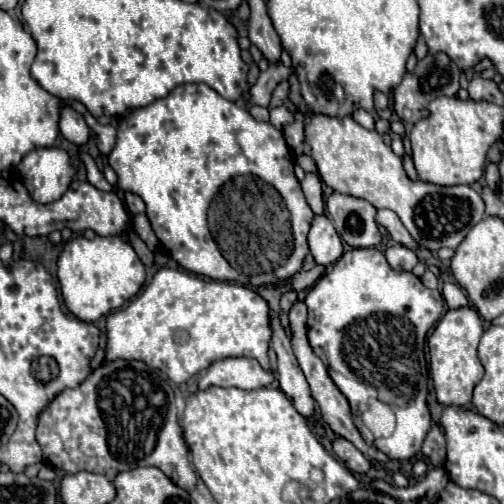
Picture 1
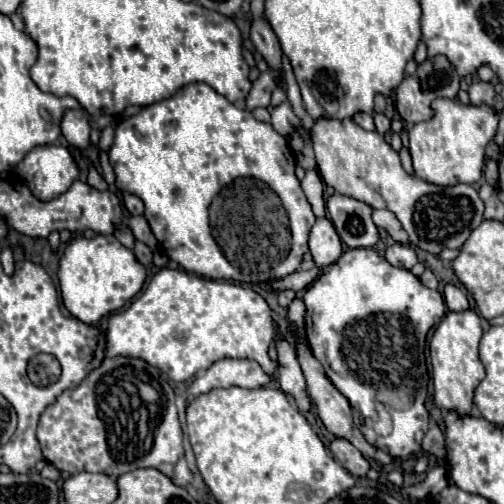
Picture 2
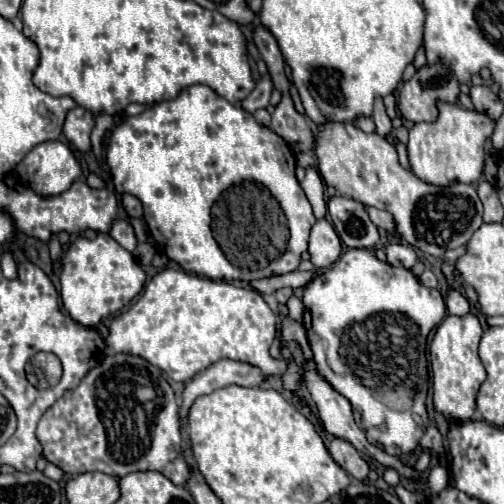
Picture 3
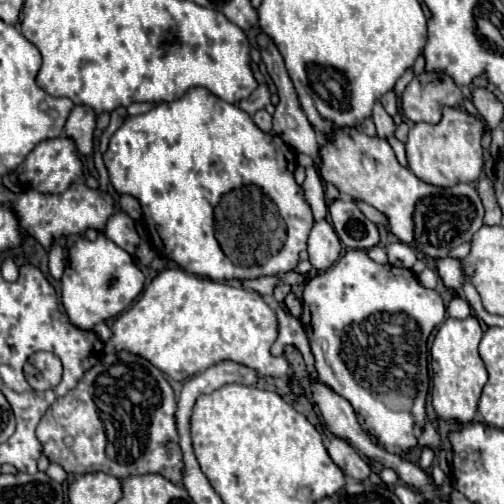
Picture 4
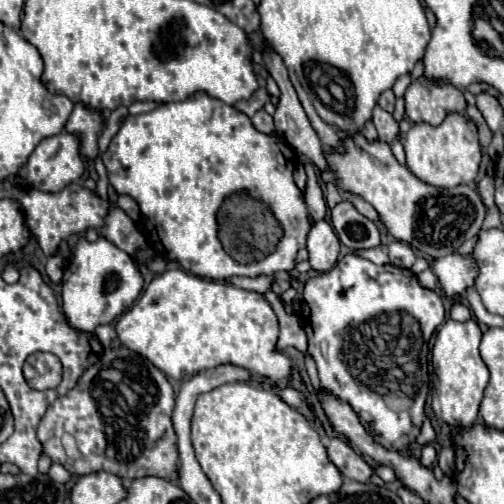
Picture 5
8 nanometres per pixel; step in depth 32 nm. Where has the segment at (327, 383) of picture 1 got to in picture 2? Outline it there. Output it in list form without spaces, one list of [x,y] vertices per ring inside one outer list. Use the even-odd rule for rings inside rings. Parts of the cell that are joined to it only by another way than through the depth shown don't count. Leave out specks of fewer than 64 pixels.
[[[294,298],[294,300],[290,302],[290,306],[288,306],[288,318],[290,318],[292,324],[304,328],[304,302],[302,302],[302,300]],[[298,340],[296,342],[298,346],[298,360],[300,360],[300,366],[302,366],[302,372],[304,372],[304,376],[306,376],[306,388],[308,388],[308,394],[310,394],[310,398],[312,398],[312,402],[316,404],[316,408],[318,408],[318,416],[320,416],[320,420],[324,422],[324,426],[326,426],[326,430],[328,432],[332,432],[334,436],[338,436],[338,438],[344,438],[344,440],[348,440],[350,444],[354,444],[364,456],[368,456],[368,458],[372,458],[372,460],[376,460],[376,462],[380,462],[380,464],[394,464],[394,458],[390,456],[390,454],[386,454],[386,452],[382,452],[380,448],[376,448],[376,446],[372,446],[372,444],[368,444],[366,442],[366,438],[362,436],[362,432],[358,430],[358,426],[354,424],[354,420],[352,420],[352,410],[350,410],[350,402],[332,386],[332,382],[324,376],[324,372],[320,372],[320,362],[308,352],[308,348]]]

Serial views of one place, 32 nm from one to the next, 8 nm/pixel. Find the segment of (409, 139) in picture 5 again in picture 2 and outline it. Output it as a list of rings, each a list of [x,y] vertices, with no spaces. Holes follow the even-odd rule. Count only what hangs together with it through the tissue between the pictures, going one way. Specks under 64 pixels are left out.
[[[434,100],[432,108],[436,110],[436,116],[428,122],[418,122],[410,130],[410,156],[414,174],[438,186],[478,182],[484,168],[484,148],[496,134],[498,116],[492,108],[464,106],[458,100]]]

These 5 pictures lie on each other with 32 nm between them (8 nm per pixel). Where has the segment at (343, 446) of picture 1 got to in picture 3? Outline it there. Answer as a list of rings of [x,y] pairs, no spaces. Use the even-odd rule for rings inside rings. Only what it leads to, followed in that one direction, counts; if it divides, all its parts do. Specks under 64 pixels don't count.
[[[334,438],[328,446],[330,456],[334,458],[334,462],[344,468],[352,478],[356,480],[366,480],[370,468],[366,464],[366,460],[360,456],[360,452],[356,448],[352,448],[352,444],[348,444],[346,440]]]

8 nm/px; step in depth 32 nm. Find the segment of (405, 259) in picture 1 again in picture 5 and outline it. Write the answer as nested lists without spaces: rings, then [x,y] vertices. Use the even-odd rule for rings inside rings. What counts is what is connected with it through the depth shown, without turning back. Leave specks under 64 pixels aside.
[[[392,242],[388,246],[388,256],[390,256],[390,264],[400,266],[400,268],[412,268],[412,264],[416,260],[412,248],[404,242]]]

